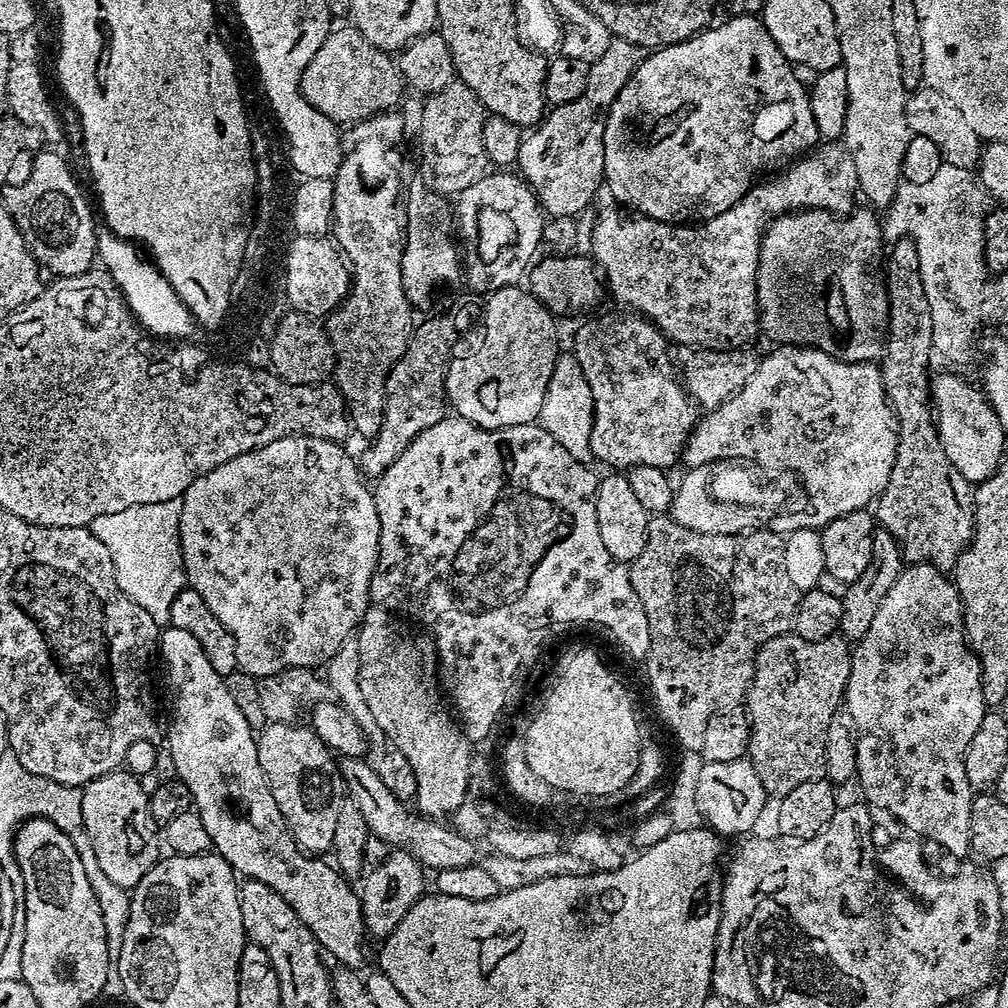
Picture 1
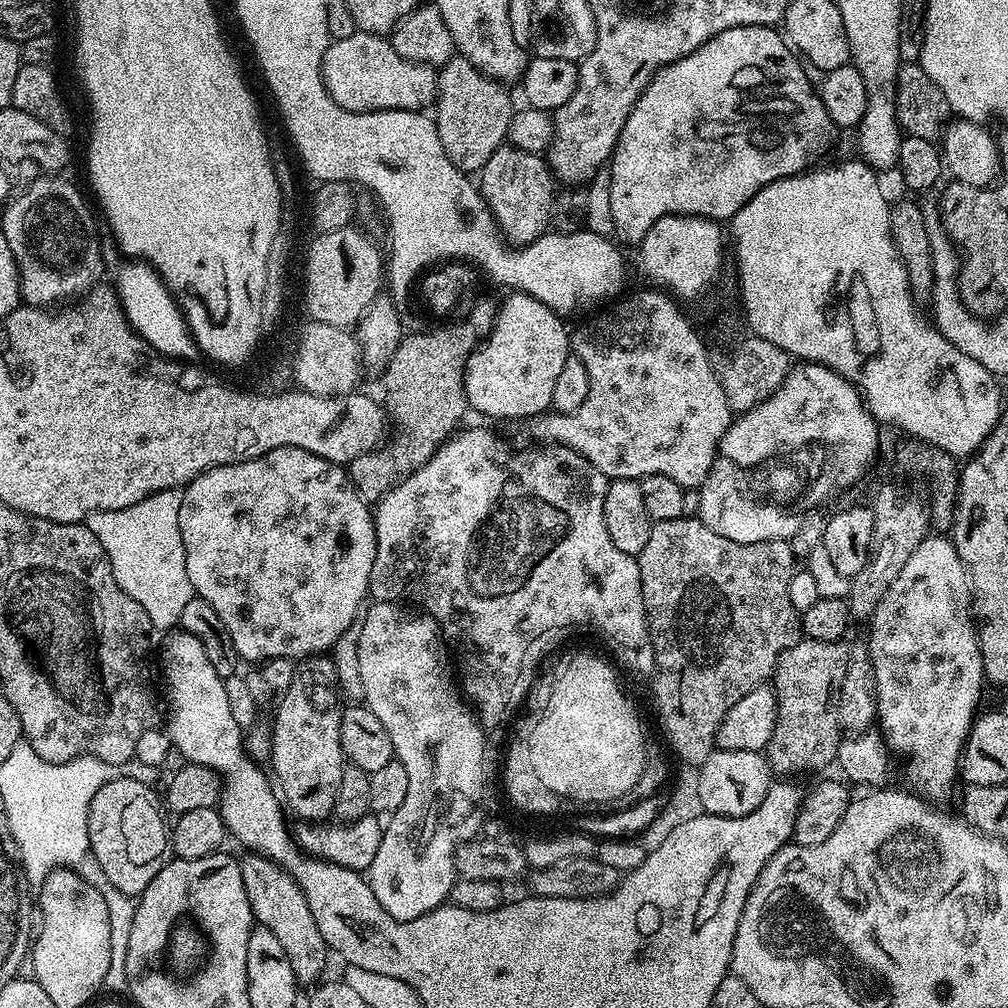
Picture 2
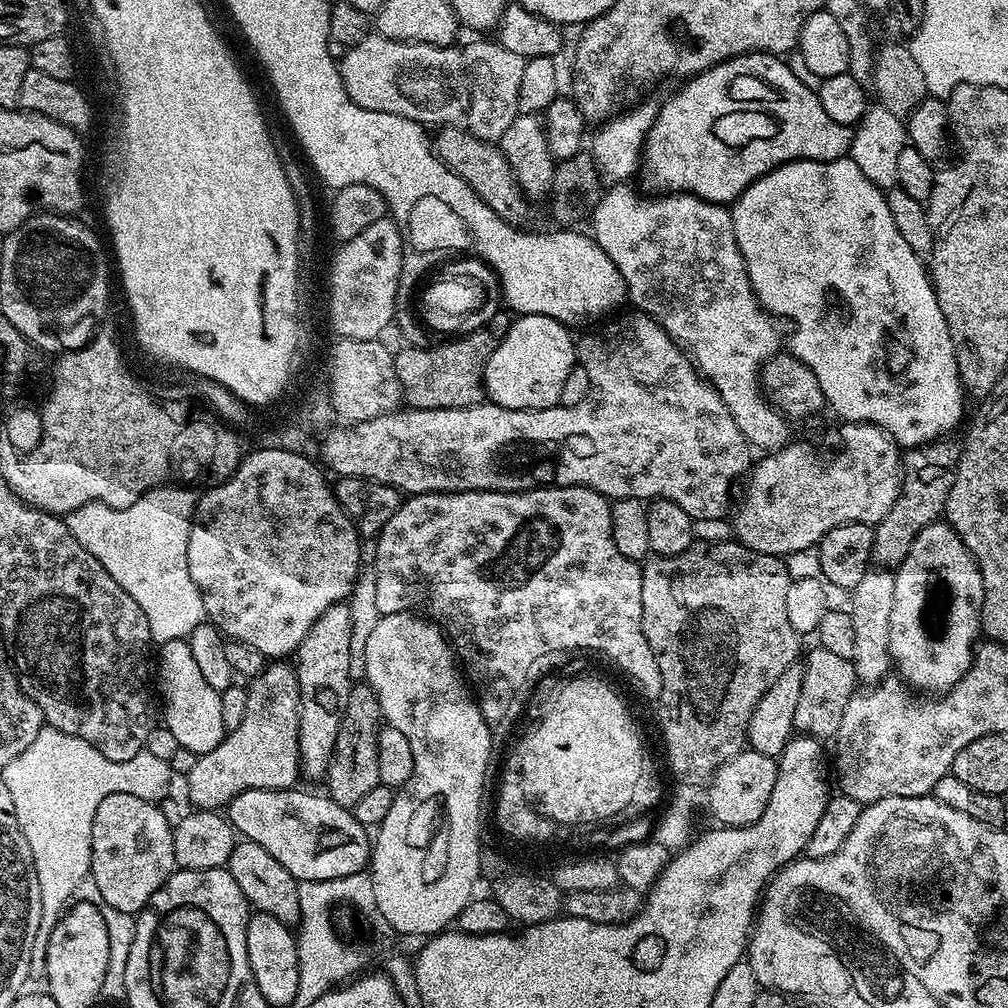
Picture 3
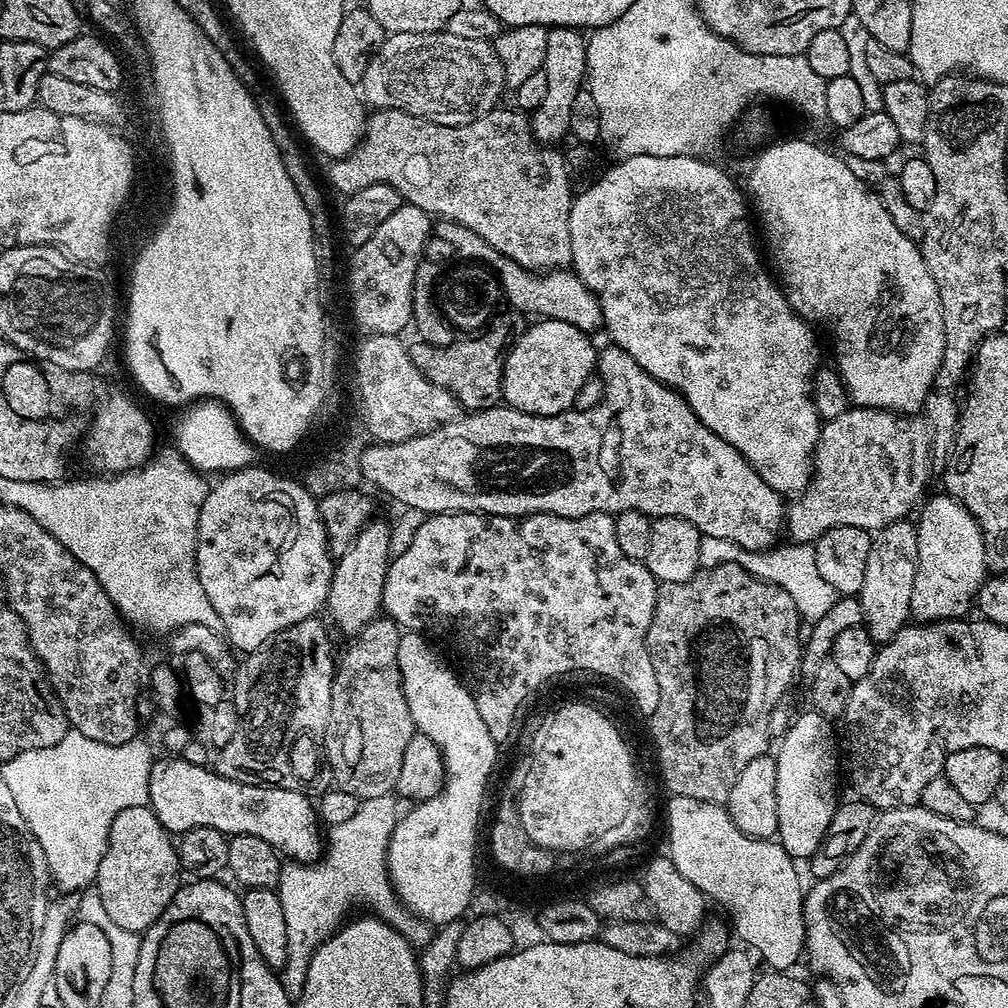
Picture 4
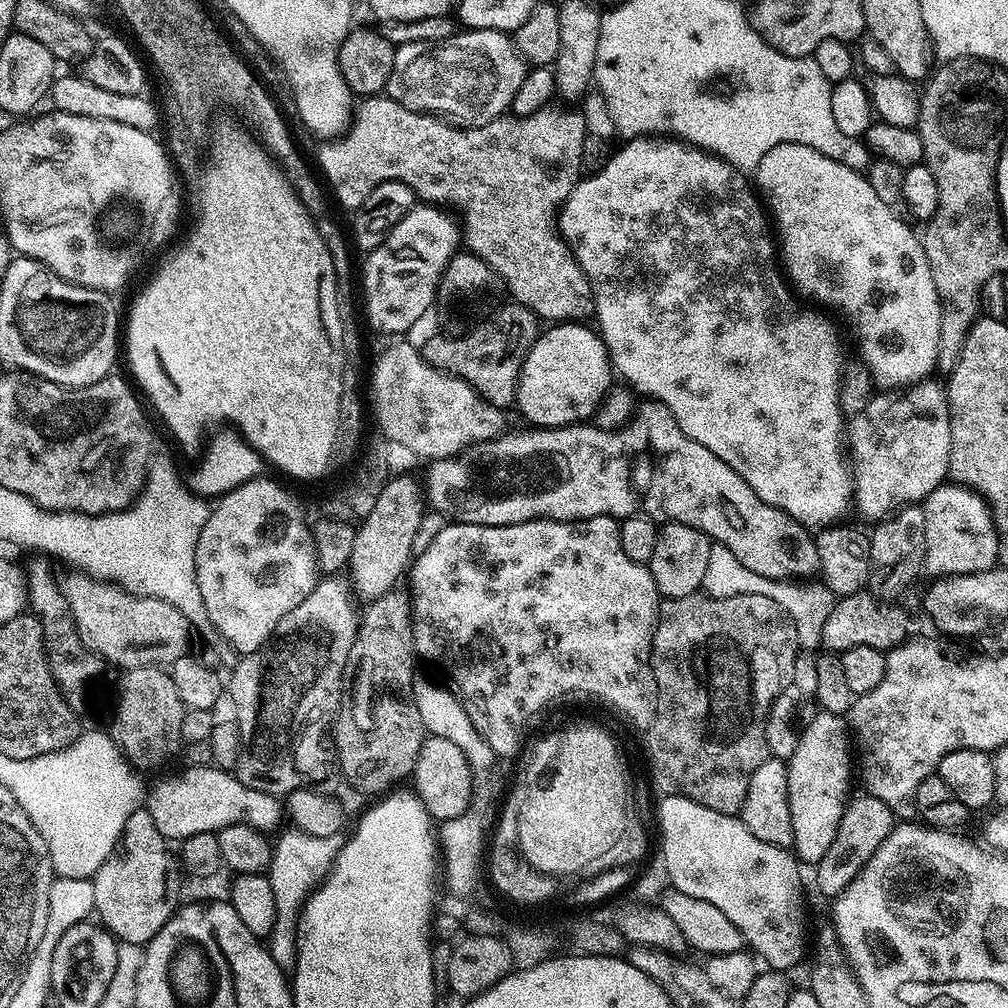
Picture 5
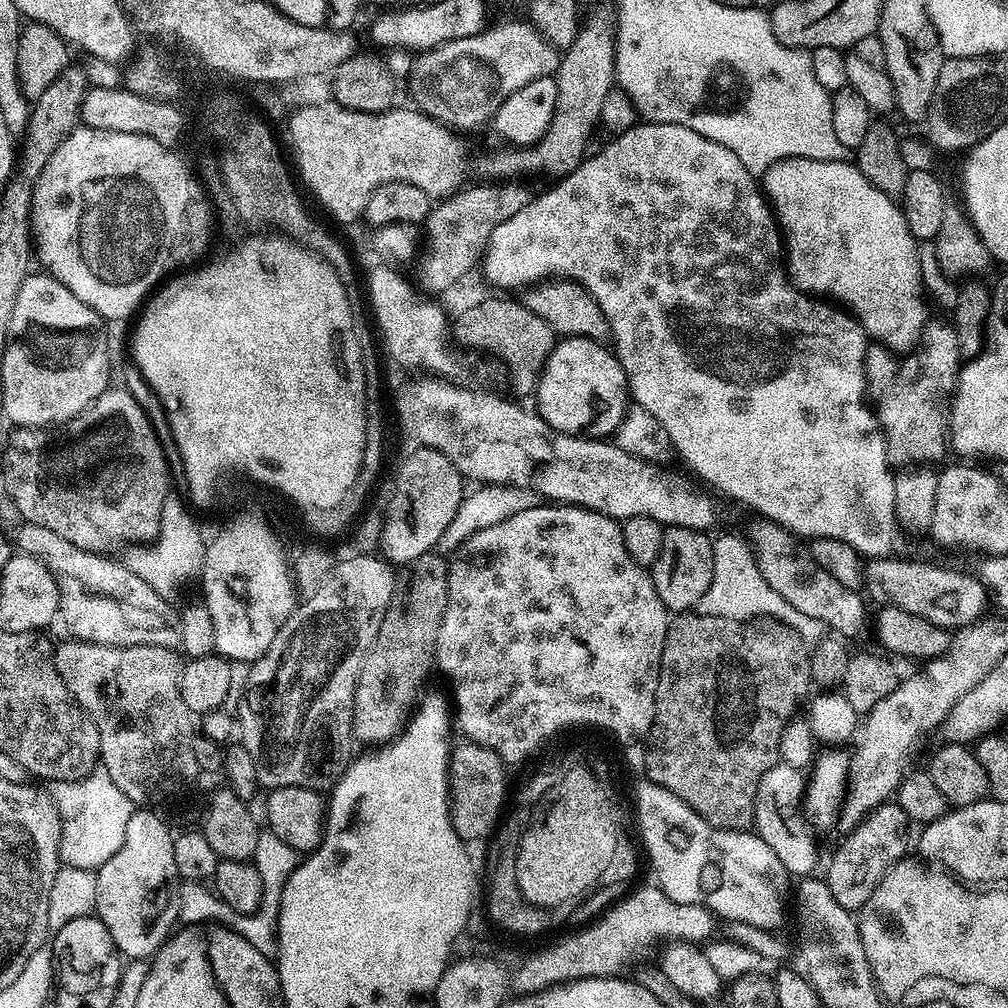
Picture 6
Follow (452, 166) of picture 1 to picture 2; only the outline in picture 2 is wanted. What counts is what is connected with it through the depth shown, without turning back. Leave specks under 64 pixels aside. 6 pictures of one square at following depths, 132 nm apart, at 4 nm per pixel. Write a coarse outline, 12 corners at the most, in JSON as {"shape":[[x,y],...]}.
{"shape":[[459,54],[438,72],[434,119],[455,168],[479,173],[514,105]]}

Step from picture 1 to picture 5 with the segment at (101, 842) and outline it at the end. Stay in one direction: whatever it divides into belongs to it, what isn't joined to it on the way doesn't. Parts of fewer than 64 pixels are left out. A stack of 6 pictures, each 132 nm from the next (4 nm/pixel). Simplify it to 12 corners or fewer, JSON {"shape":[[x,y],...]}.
{"shape":[[148,809],[91,877],[117,941],[147,945],[178,907],[174,856]]}

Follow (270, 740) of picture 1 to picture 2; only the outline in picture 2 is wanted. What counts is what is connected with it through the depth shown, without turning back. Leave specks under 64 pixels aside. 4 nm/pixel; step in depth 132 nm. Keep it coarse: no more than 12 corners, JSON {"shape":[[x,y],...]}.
{"shape":[[331,655],[303,657],[270,726],[270,765],[304,822],[346,767]]}

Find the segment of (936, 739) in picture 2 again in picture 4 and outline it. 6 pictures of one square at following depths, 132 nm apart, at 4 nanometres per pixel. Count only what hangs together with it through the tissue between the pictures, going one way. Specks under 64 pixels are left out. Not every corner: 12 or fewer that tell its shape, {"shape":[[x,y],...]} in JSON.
{"shape":[[939,494],[915,521],[911,615],[967,617],[989,575],[984,532]]}

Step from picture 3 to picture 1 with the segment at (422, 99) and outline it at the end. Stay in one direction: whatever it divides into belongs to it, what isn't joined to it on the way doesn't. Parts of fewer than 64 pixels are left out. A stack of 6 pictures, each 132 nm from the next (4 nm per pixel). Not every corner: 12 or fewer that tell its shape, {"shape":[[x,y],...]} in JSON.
{"shape":[[337,27],[300,79],[337,126],[395,109],[397,61]]}

